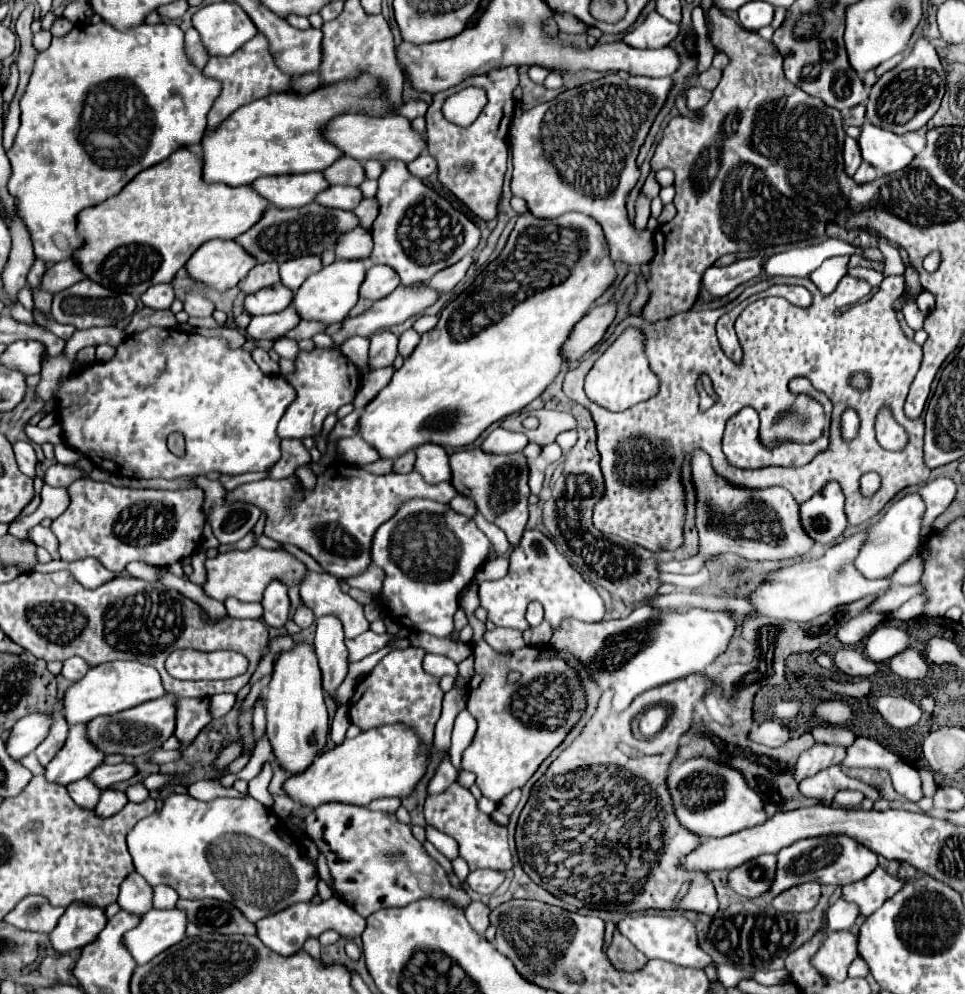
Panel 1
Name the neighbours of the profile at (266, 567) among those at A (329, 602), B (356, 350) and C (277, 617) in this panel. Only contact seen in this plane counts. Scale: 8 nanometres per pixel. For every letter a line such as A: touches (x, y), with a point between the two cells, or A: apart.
A: touches (304, 578)
B: apart
C: touches (270, 583)

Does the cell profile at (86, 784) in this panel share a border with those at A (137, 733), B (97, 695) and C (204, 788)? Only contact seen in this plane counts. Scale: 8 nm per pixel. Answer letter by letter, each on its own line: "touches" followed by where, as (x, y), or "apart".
A: apart
B: apart
C: apart

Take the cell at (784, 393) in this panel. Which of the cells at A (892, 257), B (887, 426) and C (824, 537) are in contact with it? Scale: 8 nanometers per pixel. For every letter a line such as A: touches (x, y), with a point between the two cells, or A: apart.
A: touches (894, 274)
B: touches (897, 422)
C: touches (840, 489)

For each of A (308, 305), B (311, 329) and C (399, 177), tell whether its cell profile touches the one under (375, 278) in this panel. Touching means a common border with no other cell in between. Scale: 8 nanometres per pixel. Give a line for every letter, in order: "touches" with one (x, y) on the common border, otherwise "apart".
A: touches (363, 281)
B: apart
C: touches (390, 267)

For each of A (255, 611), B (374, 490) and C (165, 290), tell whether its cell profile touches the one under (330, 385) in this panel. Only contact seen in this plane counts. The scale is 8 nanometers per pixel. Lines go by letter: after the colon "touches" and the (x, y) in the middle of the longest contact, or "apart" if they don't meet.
A: apart
B: apart
C: apart

